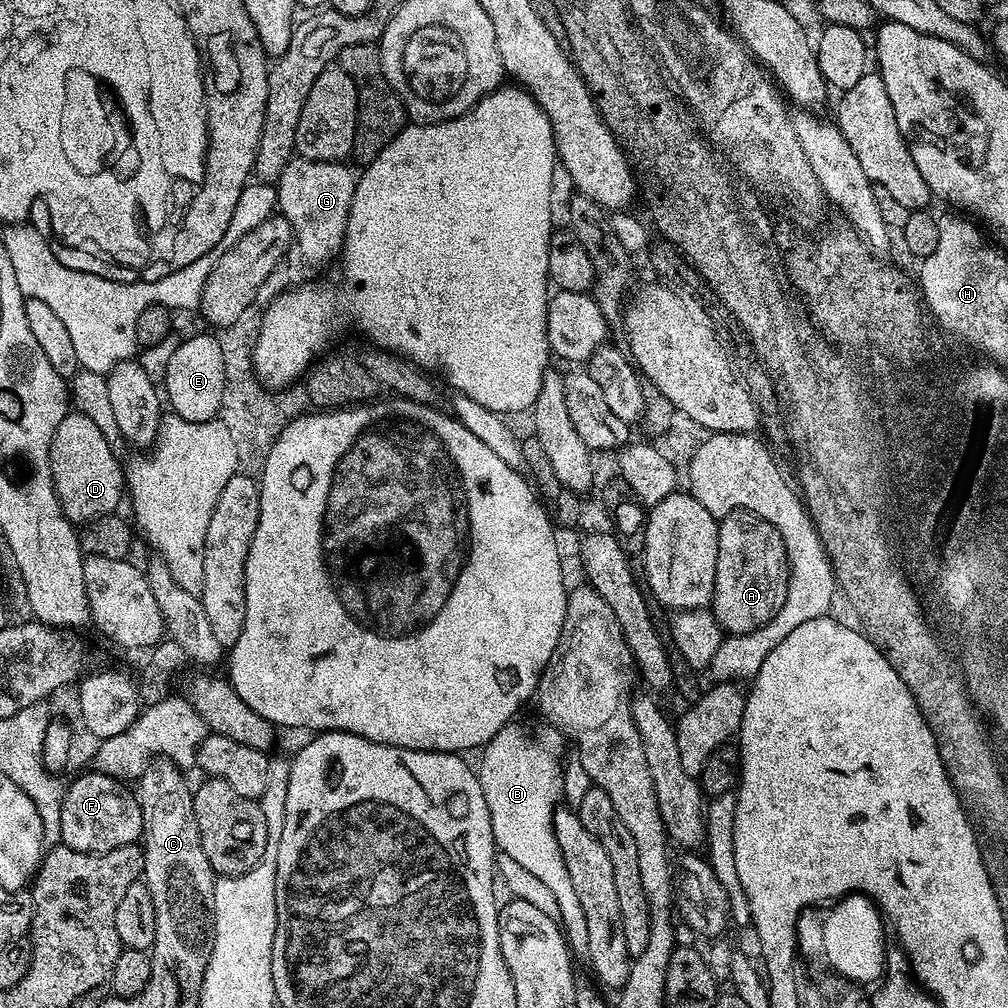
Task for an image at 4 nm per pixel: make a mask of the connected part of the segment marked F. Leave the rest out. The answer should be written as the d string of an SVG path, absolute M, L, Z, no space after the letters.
M89 770L64 788L61 806L61 838L76 852L109 852L118 846L137 843L143 837L144 823L139 799L120 789L119 779Z

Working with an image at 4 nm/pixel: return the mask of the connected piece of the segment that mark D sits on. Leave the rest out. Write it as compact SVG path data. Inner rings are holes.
M72 410L58 422L48 451L52 467L52 481L56 497L60 499L66 518L73 525L83 526L96 516L110 516L117 511L120 499L126 496L126 472L121 457L110 450L102 430L86 418L86 414Z

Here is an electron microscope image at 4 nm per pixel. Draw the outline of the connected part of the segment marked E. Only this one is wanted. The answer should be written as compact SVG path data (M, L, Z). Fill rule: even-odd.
M215 335L209 336L192 336L181 339L178 350L174 350L174 355L170 357L170 363L166 365L166 374L162 381L162 392L166 397L168 404L173 413L182 418L186 418L186 422L194 422L195 424L204 424L207 420L215 420L219 417L220 407L222 406L222 386L226 382L226 374L224 373L224 363L222 362L222 349L218 346Z

